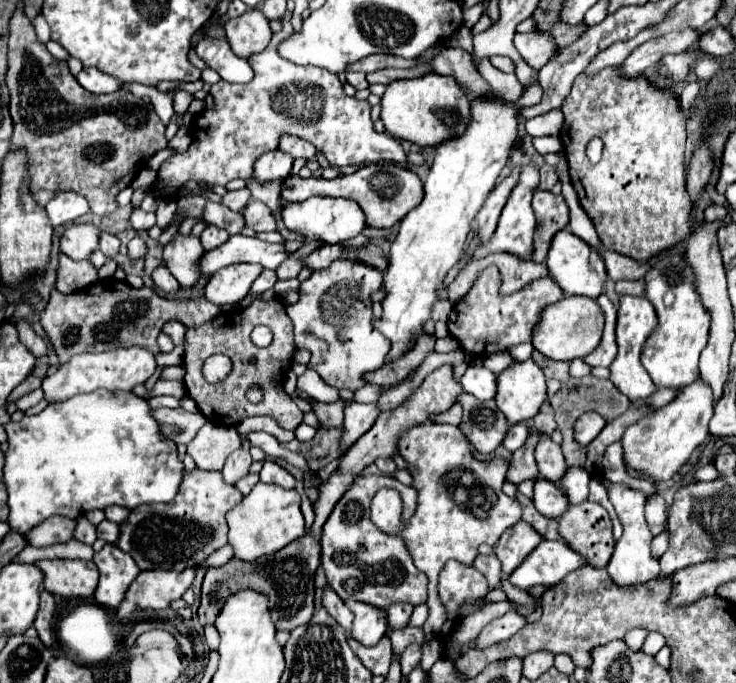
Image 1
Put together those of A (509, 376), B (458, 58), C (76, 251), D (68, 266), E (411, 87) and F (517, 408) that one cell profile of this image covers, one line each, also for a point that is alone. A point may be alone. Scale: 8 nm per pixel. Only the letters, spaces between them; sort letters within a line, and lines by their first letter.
A F
B
C
D
E

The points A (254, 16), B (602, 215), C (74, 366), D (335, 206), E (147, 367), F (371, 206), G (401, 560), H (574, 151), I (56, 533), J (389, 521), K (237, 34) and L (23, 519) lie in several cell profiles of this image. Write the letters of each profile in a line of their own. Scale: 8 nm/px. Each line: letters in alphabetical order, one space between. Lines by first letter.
A K
B H
C E
D
F
G
I
J
L

